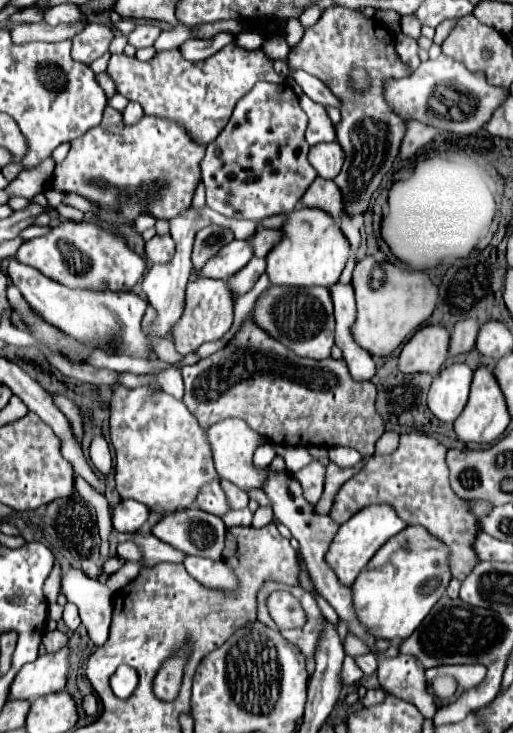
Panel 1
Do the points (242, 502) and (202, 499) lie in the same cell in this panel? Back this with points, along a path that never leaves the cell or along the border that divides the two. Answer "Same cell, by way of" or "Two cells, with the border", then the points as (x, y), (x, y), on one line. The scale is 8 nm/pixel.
Two cells, with the border (221, 481), (222, 490), (226, 495), (228, 506), (231, 509)

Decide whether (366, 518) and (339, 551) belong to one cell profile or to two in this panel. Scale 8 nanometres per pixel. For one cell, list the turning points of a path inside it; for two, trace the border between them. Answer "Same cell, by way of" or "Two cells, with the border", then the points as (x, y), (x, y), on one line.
Same cell, by way of (349, 546)

